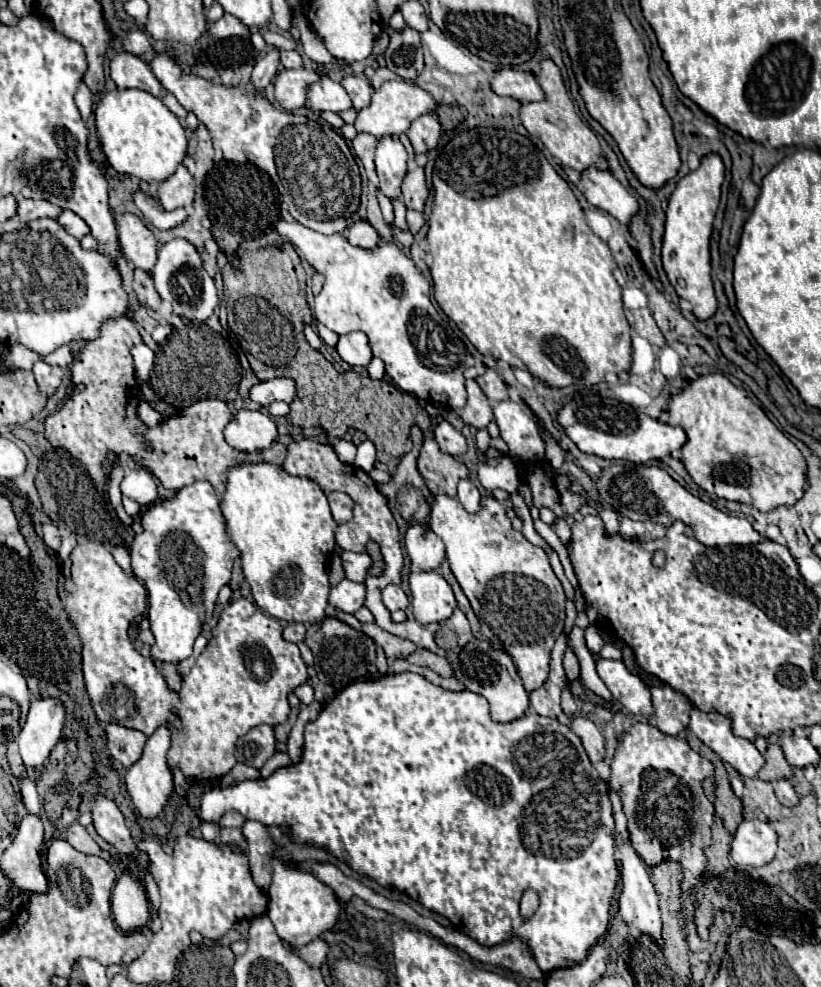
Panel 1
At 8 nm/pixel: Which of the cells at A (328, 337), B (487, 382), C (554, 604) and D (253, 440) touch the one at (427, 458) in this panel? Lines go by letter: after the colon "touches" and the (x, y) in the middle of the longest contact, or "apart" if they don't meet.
A: apart
B: apart
C: touches (445, 493)
D: apart

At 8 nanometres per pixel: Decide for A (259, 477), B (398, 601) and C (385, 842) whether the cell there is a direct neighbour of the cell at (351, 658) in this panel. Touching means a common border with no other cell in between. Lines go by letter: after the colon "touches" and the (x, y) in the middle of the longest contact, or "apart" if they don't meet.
A: touches (316, 622)
B: apart
C: touches (356, 681)

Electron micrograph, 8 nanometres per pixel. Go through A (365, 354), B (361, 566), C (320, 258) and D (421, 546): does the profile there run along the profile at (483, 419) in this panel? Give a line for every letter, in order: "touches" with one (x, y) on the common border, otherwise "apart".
A: apart
B: apart
C: touches (467, 396)
D: apart

